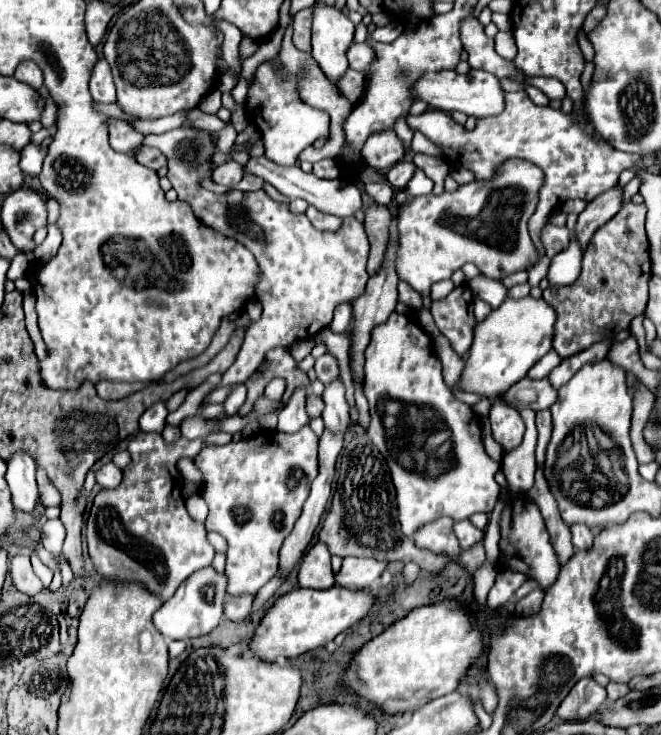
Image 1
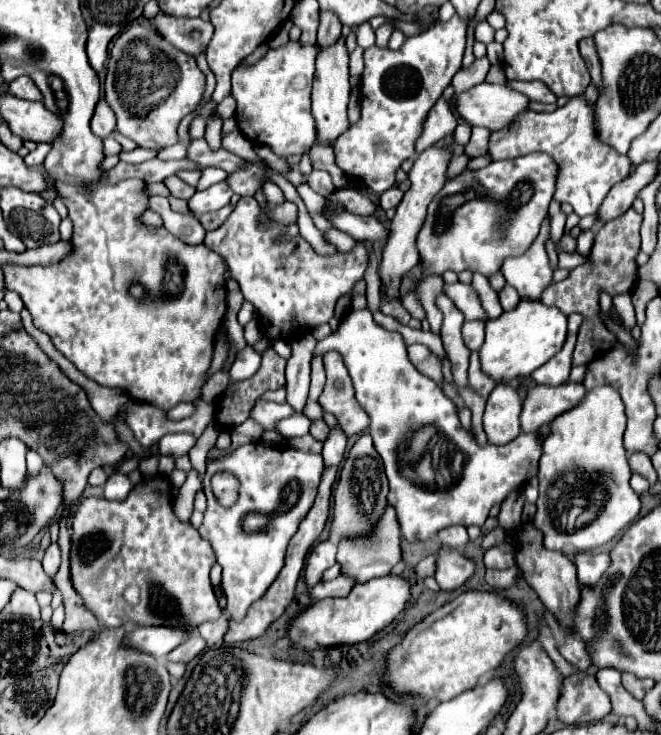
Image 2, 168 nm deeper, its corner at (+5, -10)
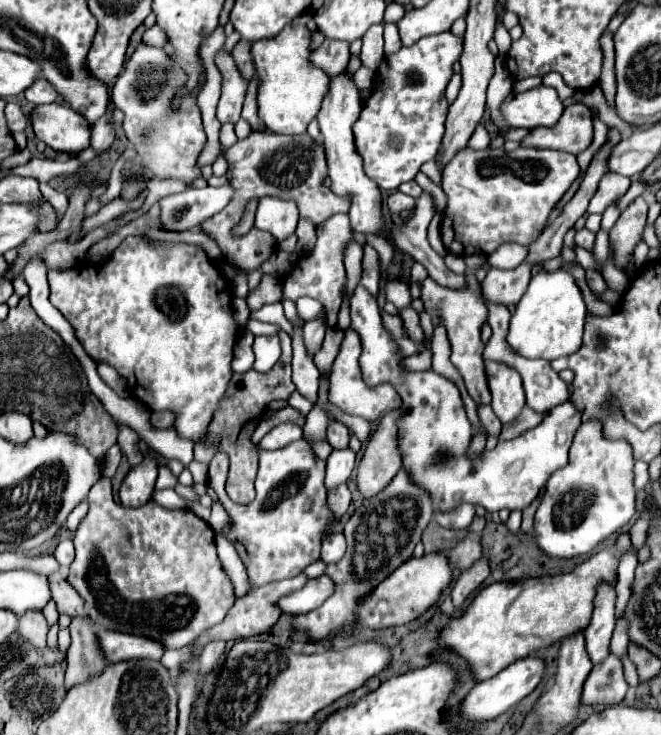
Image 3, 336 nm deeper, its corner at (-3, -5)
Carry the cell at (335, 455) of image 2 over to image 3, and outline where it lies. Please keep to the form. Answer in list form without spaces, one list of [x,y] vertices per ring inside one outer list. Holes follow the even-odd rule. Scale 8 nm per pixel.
[[[334,449],[326,463],[326,489],[332,491],[334,487],[348,481],[356,465],[356,455],[352,449]]]

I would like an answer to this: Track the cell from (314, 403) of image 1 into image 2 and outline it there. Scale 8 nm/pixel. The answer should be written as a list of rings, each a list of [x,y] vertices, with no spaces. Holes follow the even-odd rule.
[[[314,420],[312,426],[310,426],[310,434],[312,434],[316,440],[326,440],[328,432],[330,432],[330,428],[326,426],[324,420]]]

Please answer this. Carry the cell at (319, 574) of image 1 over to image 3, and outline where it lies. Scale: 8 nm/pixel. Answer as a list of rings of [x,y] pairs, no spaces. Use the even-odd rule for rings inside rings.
[[[326,533],[322,539],[322,555],[320,559],[328,563],[338,563],[346,551],[346,539],[344,533]]]

